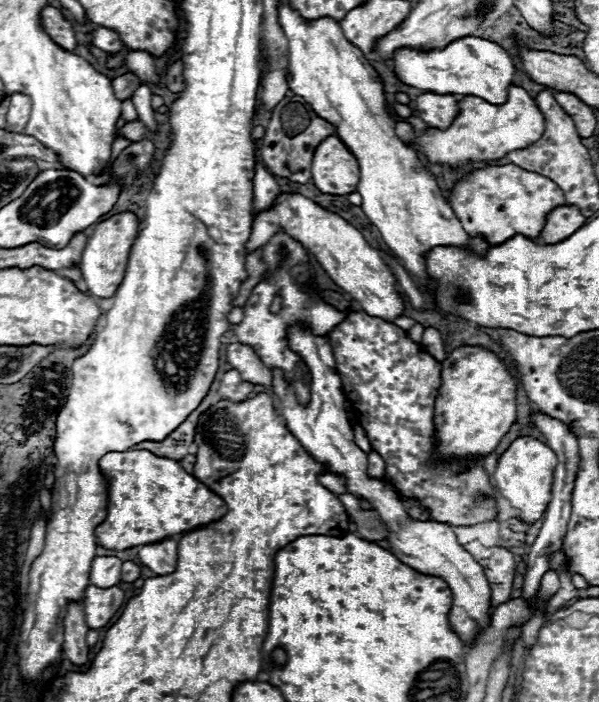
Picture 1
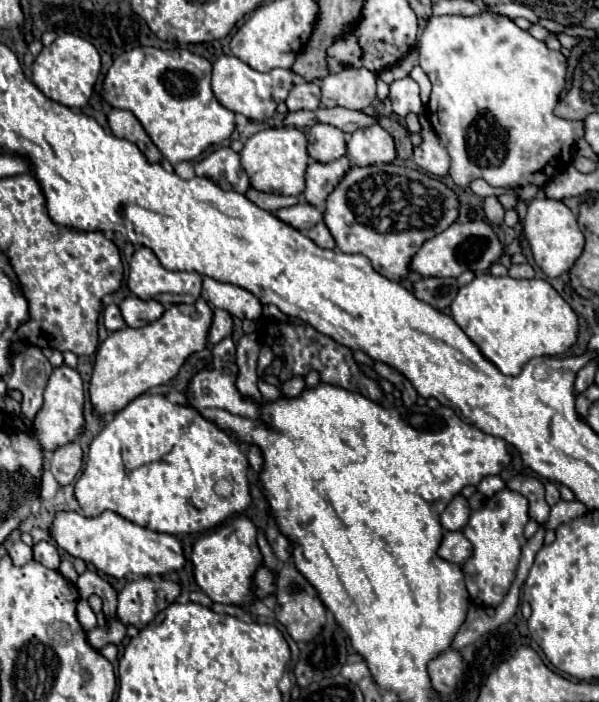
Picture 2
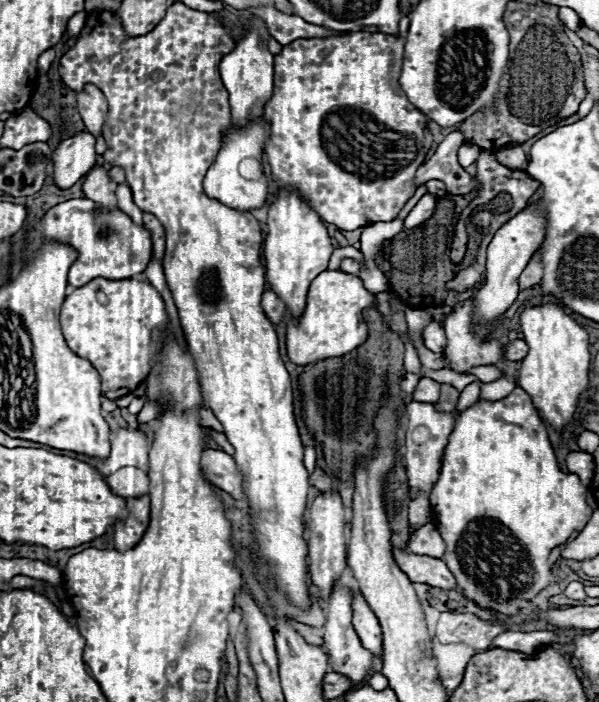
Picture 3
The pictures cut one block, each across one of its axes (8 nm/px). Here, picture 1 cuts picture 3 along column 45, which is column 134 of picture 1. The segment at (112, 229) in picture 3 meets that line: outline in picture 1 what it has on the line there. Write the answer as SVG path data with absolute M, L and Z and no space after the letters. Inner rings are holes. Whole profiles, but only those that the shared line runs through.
M132 212L116 214L108 220L100 222L94 228L86 248L82 250L82 260L80 260L80 272L86 280L86 286L92 296L98 296L98 298L112 298L114 296L116 288L122 282L124 270L128 264L128 256L130 256L130 248L138 236L138 230L140 230L140 224Z

